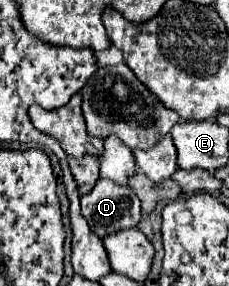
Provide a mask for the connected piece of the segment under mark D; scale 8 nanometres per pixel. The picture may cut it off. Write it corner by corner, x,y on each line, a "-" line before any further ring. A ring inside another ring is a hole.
99,179
89,195
81,197
81,213
91,231
105,239
111,233
137,227
141,221
141,203
127,185

